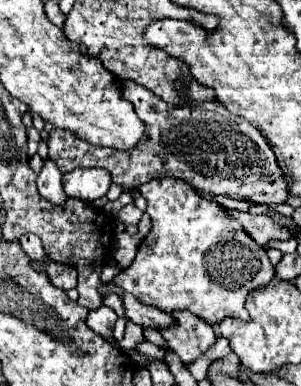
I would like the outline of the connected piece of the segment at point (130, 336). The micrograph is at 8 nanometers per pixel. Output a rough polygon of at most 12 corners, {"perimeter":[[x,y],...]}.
{"perimeter":[[126,321],[120,349],[130,351],[144,341],[142,327]]}

